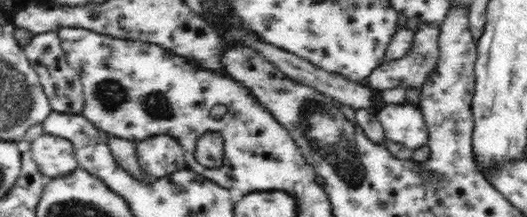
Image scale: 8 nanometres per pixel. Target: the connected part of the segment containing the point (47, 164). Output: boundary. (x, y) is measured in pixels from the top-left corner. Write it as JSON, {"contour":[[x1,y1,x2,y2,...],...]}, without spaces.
{"contour":[[43,134,31,143,31,154,48,178,67,175,79,167,71,142,50,134]]}

